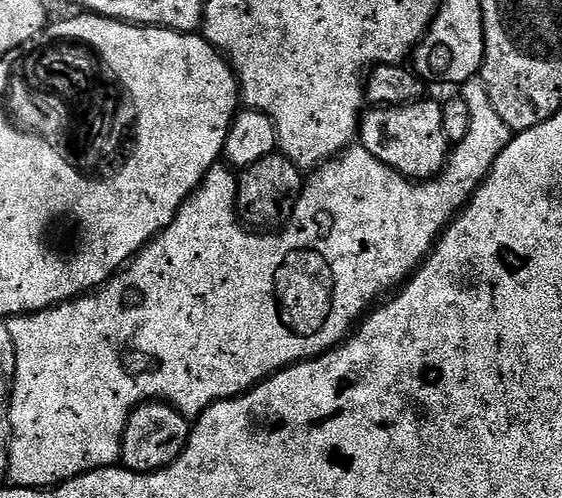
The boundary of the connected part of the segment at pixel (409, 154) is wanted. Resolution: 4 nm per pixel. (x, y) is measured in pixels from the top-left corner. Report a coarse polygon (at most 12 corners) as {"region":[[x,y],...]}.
{"region":[[442,103],[376,107],[361,150],[406,179],[434,179],[452,145]]}

